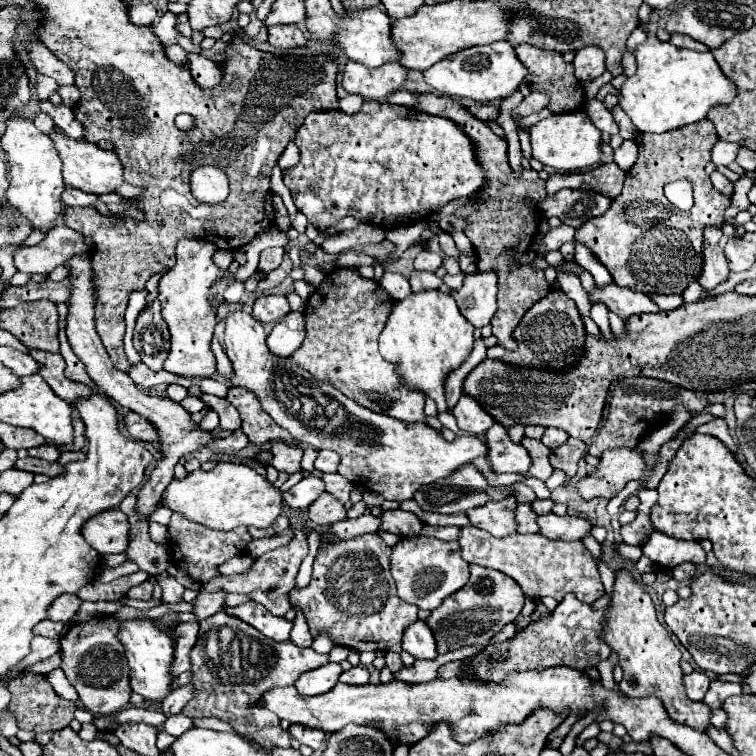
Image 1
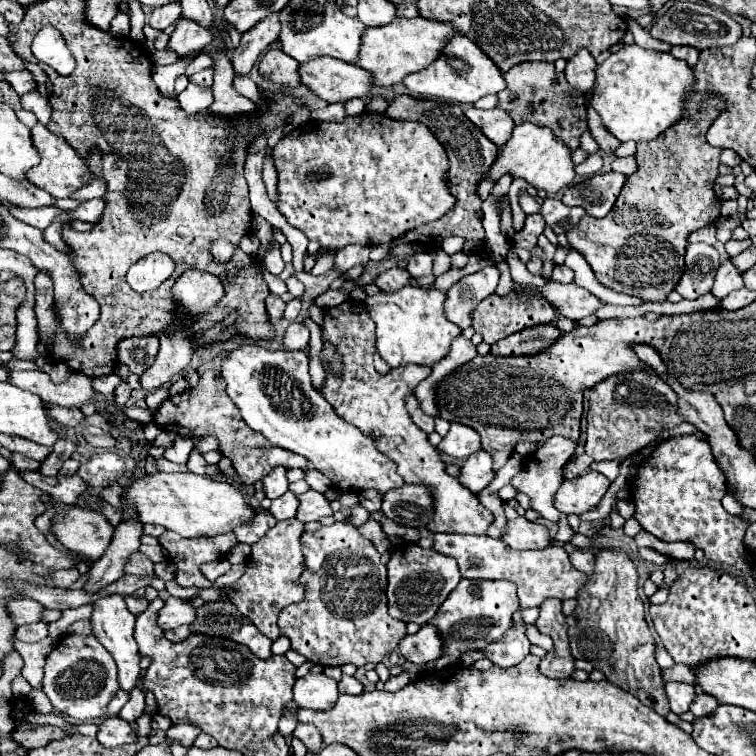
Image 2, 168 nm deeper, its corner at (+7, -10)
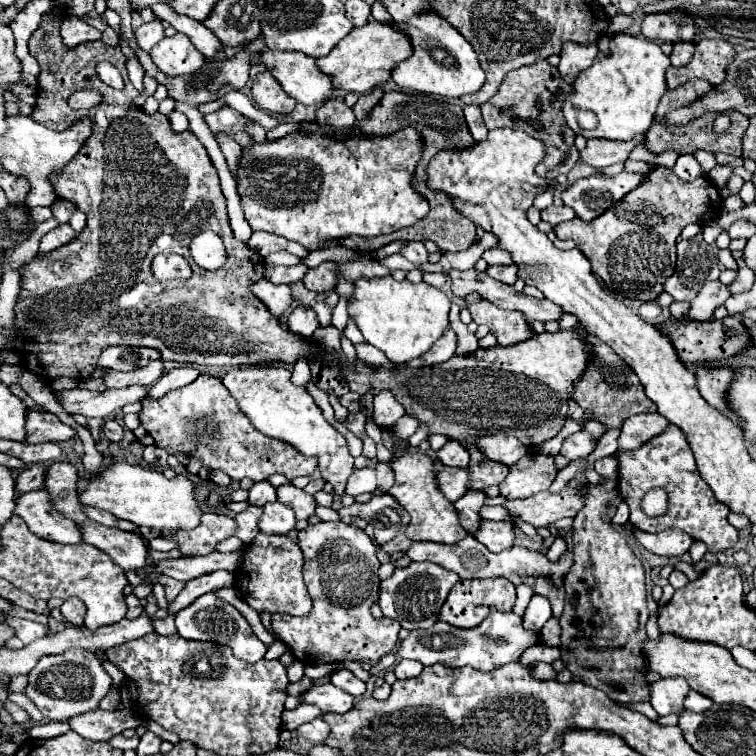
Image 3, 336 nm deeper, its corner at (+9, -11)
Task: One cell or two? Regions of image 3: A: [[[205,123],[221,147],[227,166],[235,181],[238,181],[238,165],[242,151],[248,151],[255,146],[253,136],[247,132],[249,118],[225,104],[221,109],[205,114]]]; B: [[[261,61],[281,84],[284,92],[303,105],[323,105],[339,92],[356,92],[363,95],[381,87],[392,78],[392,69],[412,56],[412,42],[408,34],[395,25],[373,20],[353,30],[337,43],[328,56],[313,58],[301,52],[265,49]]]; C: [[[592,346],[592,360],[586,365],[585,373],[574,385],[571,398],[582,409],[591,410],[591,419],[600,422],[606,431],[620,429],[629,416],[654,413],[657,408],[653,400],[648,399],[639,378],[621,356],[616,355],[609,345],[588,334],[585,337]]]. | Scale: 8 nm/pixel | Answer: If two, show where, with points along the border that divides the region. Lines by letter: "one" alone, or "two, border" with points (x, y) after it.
A: two, border (216, 137), (219, 134), (225, 134), (242, 150)
B: two, border (317, 59), (318, 67), (331, 76), (334, 86), (339, 91)
C: one

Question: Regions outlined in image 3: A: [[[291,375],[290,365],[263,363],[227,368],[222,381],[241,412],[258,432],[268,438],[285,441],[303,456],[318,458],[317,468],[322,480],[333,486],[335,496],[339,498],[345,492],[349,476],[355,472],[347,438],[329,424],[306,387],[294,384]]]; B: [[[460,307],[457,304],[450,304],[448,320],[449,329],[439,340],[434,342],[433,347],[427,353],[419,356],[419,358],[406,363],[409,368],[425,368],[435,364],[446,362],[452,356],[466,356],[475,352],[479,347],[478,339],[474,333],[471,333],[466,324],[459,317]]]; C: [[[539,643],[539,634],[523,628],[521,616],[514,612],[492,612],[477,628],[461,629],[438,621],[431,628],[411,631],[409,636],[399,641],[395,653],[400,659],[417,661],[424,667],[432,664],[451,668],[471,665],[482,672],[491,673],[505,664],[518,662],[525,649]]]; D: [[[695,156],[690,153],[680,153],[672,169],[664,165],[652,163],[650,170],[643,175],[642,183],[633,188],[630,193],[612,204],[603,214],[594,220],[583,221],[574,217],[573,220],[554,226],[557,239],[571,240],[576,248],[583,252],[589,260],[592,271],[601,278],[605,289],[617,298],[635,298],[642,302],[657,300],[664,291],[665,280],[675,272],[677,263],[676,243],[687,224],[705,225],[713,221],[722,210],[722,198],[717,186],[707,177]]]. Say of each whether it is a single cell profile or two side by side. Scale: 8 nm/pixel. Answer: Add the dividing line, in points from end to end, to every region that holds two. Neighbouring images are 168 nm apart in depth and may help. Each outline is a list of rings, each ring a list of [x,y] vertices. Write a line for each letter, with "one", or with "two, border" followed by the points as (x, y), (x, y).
A: one
B: two, border (449, 327), (453, 330), (456, 338), (455, 354)
C: one
D: two, border (672, 169), (677, 176), (684, 180), (692, 180), (697, 176), (706, 176)

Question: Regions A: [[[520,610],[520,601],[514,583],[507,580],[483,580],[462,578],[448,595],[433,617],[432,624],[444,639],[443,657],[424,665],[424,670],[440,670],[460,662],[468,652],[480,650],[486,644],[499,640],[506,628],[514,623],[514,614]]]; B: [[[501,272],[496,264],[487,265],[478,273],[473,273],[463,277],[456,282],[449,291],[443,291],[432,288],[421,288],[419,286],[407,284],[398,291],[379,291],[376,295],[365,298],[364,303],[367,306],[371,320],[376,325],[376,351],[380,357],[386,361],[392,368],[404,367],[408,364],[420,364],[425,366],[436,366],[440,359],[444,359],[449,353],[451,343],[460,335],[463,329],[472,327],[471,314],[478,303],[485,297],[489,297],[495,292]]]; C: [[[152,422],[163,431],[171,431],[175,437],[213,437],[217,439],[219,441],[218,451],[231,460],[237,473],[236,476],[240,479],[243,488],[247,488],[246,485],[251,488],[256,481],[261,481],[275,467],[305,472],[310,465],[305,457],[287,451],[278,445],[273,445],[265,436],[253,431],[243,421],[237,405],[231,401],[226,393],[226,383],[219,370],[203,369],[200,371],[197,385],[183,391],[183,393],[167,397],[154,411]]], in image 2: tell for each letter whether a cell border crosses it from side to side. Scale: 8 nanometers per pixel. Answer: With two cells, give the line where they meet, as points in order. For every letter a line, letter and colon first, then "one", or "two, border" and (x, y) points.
A: one
B: two, border (446, 293), (443, 304), (445, 315), (461, 330)
C: one

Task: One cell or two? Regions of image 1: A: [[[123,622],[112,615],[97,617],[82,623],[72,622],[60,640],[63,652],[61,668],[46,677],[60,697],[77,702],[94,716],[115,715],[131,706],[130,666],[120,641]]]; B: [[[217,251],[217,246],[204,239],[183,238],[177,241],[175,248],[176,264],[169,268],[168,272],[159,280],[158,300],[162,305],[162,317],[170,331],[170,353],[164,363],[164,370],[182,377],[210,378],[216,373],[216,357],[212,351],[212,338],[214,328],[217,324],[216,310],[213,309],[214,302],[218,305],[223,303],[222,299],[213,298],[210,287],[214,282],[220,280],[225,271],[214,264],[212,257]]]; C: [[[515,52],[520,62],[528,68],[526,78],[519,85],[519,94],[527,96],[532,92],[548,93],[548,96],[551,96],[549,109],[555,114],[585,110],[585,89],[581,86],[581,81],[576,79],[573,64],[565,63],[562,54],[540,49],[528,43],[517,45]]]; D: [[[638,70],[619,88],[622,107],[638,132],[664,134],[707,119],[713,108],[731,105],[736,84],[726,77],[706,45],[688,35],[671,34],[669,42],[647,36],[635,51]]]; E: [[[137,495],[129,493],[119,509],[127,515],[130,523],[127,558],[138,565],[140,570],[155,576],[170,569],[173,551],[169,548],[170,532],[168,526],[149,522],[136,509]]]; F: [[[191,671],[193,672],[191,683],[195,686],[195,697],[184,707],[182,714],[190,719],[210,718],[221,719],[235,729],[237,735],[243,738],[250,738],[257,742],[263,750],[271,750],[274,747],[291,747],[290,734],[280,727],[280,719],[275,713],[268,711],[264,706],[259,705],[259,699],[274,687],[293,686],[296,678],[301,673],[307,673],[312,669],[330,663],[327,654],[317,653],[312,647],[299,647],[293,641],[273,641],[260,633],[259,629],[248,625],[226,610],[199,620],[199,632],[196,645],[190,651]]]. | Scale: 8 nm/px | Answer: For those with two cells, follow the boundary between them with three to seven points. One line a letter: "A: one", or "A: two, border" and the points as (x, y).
A: two, border (61, 668), (66, 678), (74, 687), (79, 702)
B: one
C: one
D: two, border (669, 42), (675, 46), (693, 49), (698, 52), (708, 50)
E: two, border (149, 522), (149, 535), (156, 542), (168, 544)
F: one

